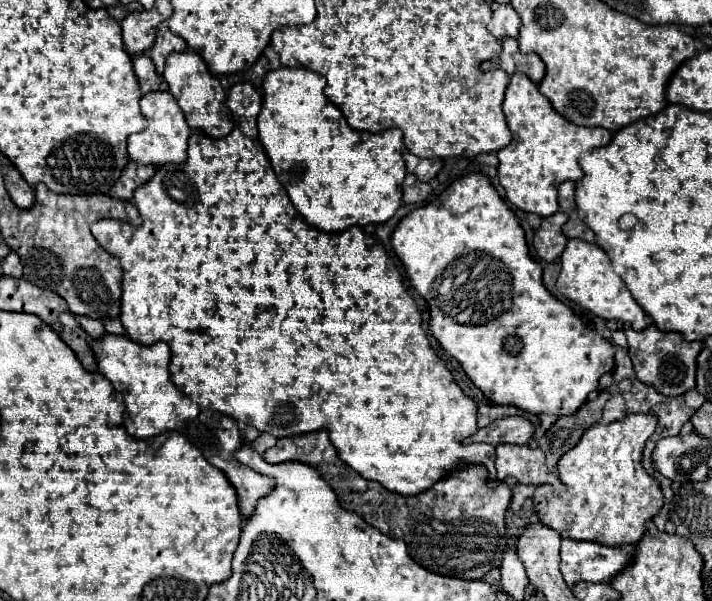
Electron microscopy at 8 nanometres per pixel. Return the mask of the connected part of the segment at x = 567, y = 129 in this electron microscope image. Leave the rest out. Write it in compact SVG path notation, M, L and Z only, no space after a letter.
M513 73L505 91L503 111L507 125L513 133L513 141L503 147L499 157L499 181L505 187L507 199L525 213L549 217L557 213L557 187L563 181L579 181L583 171L577 163L579 155L611 143L611 133L601 127L579 127L563 115L559 115L547 97L543 97L537 85L523 73Z

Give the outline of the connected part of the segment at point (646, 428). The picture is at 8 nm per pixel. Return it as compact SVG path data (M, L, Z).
M627 415L623 421L605 427L589 427L583 439L557 463L559 479L567 487L565 493L553 489L535 491L533 509L539 521L565 539L595 541L607 547L639 543L647 531L647 521L663 507L659 483L641 465L645 441L655 431L655 425L651 415Z

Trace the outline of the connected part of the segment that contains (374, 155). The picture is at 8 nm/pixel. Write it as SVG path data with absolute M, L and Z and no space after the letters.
M279 67L269 71L263 79L263 105L257 117L259 141L269 155L277 179L289 193L295 209L313 227L339 233L353 225L363 227L369 223L385 223L401 207L401 185L407 175L403 163L403 133L387 129L383 133L361 133L349 127L339 107L335 107L323 93L325 79L309 69Z

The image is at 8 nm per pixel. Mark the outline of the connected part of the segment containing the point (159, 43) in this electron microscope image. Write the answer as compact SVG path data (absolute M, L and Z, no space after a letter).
M163 23L163 25L159 25L157 41L155 41L153 49L149 51L149 57L153 59L153 63L155 63L155 67L157 67L157 73L163 75L163 67L165 67L167 55L171 55L171 53L181 53L181 51L185 51L185 49L187 49L187 43L185 43L183 39L175 37L175 35L169 31L169 27Z

